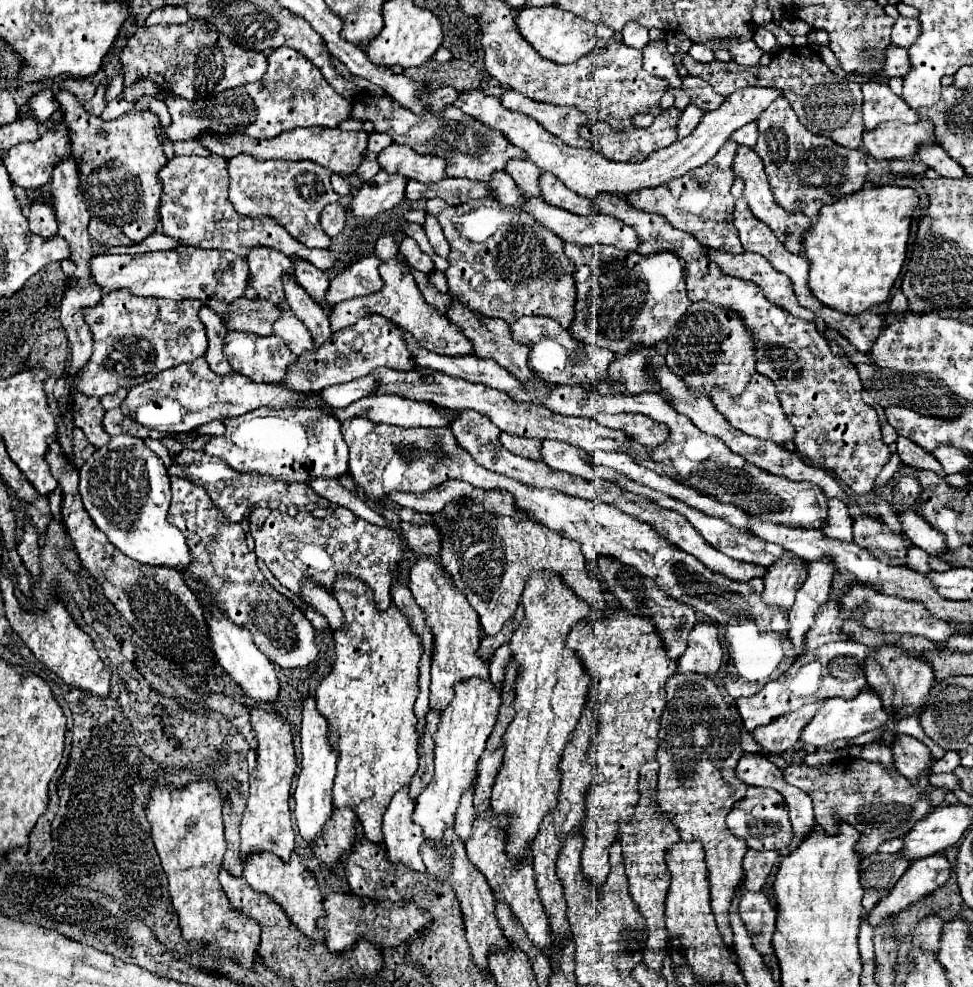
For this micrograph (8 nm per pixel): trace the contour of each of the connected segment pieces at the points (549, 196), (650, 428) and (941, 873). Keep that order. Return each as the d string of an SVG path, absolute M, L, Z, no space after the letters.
M544 172L540 176L540 188L542 188L542 200L558 206L562 210L568 210L572 214L598 214L598 206L596 202L592 202L590 198L580 198L580 194L572 194L572 190L568 190L554 174Z
M598 414L596 420L602 426L616 428L630 438L636 438L638 442L646 442L650 452L668 440L668 426L644 414Z
M934 854L932 858L920 858L920 862L912 862L892 892L872 910L868 922L876 926L878 922L888 920L890 916L902 912L906 906L932 894L948 880L950 868L952 866L946 854Z

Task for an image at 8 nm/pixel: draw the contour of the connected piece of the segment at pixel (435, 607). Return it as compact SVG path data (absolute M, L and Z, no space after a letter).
M434 558L418 560L410 570L408 582L416 602L426 612L426 624L436 638L436 650L432 656L432 684L430 684L430 708L444 710L454 696L452 686L472 676L488 678L488 664L476 654L480 642L480 620L476 610L468 604L464 592L454 586L452 578L444 572Z

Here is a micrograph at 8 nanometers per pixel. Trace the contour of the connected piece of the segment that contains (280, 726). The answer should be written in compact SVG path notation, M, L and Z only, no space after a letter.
M254 706L254 710L250 712L250 722L258 738L258 760L254 770L250 772L250 796L246 802L240 830L240 856L246 858L252 852L274 852L282 860L288 860L294 848L294 830L288 798L296 774L296 752L292 746L290 722L284 714L278 714L276 710L262 710L258 706Z

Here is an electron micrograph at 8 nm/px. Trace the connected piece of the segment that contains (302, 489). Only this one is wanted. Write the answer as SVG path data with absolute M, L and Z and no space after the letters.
M182 450L180 454L176 454L174 464L168 468L168 474L188 478L190 482L202 486L210 494L214 504L222 510L222 514L232 522L240 522L246 508L250 504L260 502L260 500L278 500L286 506L296 504L298 510L306 508L312 502L316 502L320 508L328 506L328 500L318 496L310 486L304 486L304 482L276 482L274 478L260 478L260 476L250 478L250 480L242 480L242 474L232 470L224 460L208 456L204 452L196 452L196 450Z

